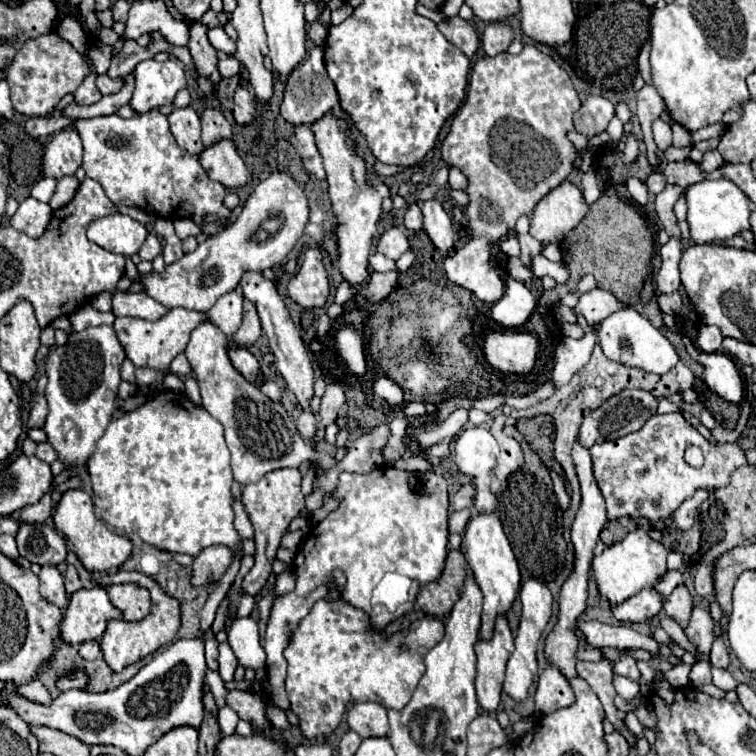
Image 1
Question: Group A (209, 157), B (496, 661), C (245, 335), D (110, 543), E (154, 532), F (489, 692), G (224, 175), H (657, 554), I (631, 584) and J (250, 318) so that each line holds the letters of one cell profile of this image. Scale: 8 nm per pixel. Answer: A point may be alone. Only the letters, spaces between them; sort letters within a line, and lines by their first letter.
A G
B F
C J
D
E
H I

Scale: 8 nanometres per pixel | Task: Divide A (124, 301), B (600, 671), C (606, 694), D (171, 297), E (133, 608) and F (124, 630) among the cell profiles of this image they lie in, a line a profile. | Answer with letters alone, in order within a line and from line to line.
A
B C
D
E
F

